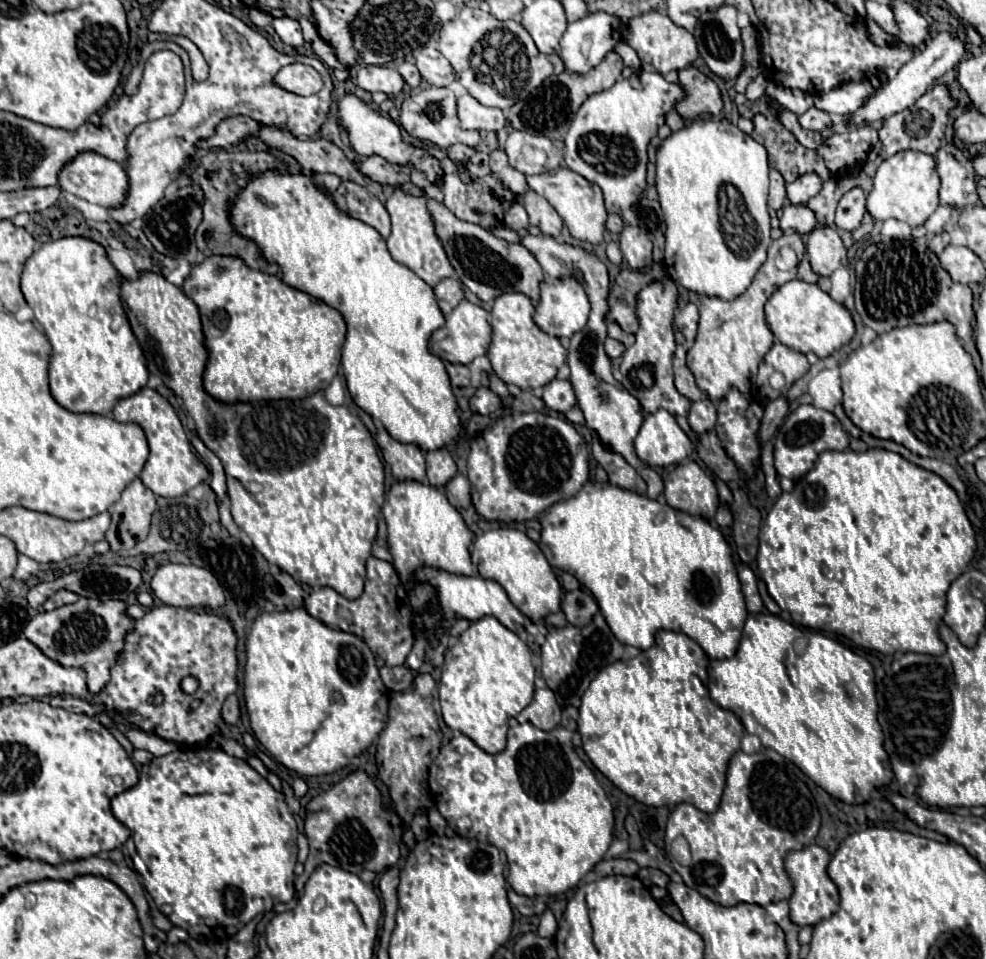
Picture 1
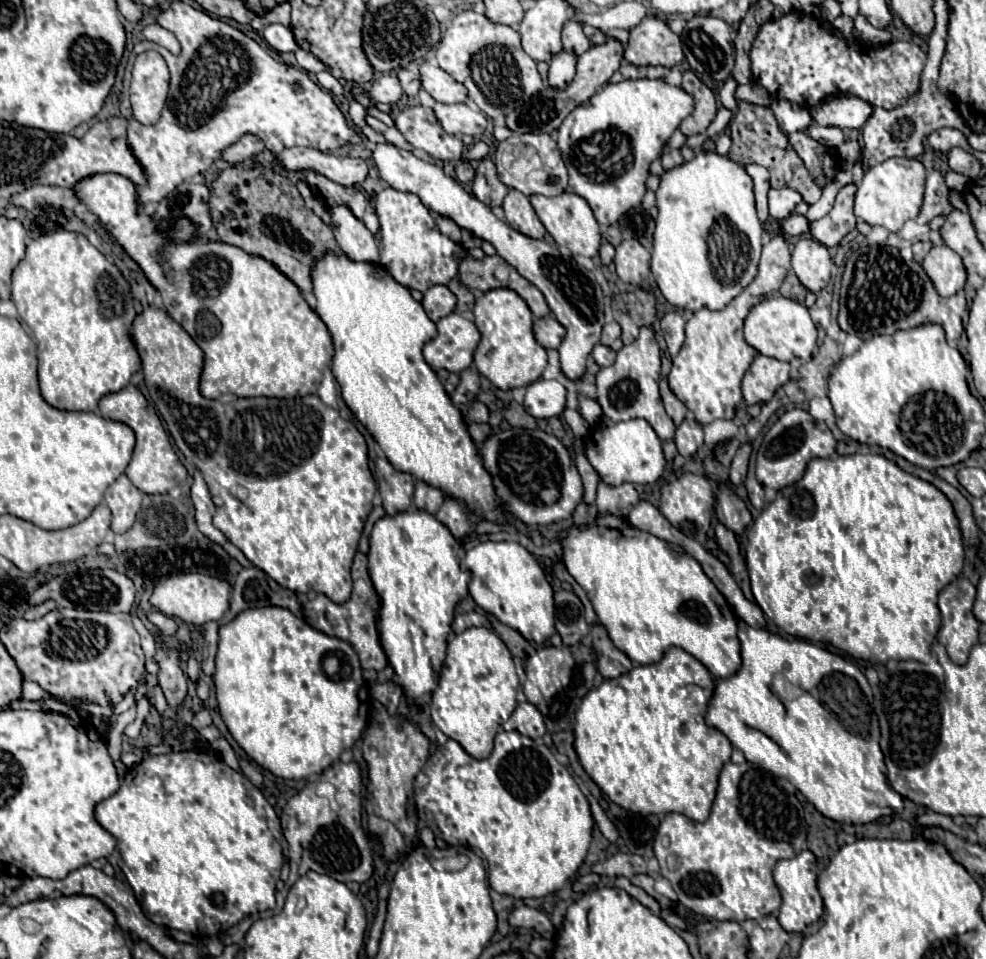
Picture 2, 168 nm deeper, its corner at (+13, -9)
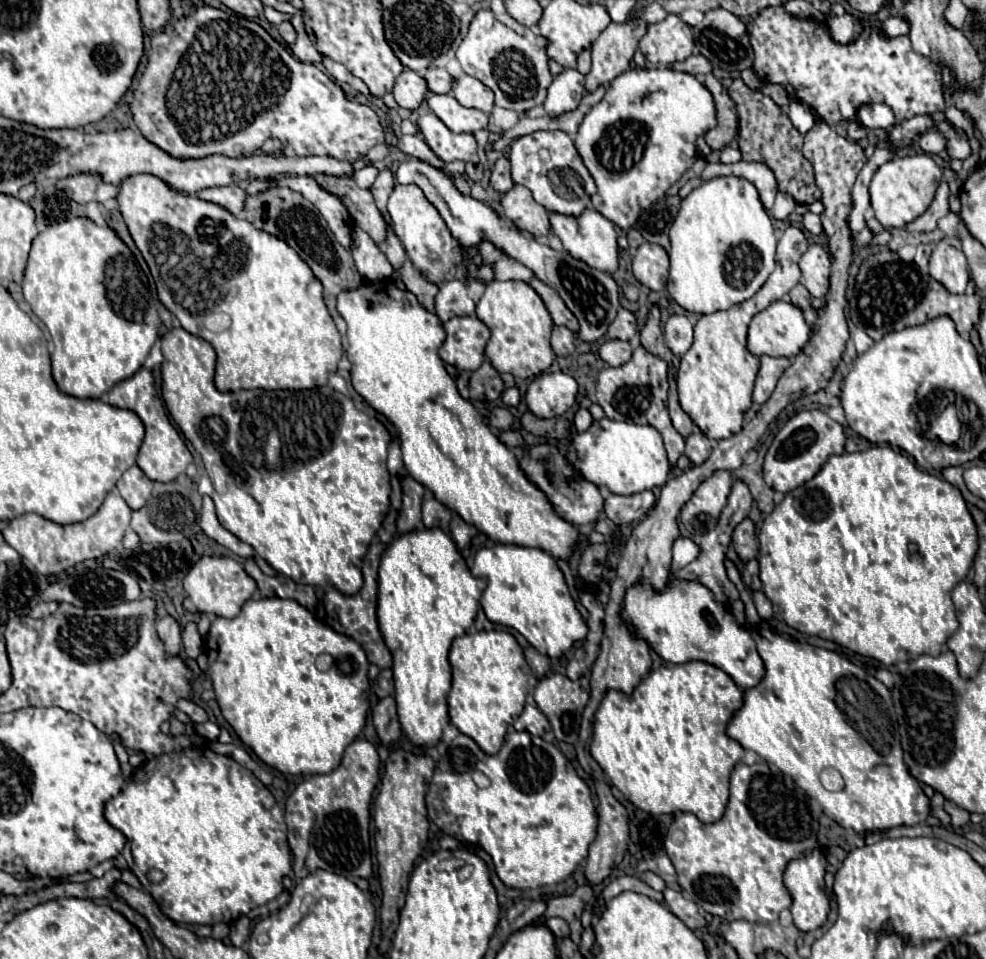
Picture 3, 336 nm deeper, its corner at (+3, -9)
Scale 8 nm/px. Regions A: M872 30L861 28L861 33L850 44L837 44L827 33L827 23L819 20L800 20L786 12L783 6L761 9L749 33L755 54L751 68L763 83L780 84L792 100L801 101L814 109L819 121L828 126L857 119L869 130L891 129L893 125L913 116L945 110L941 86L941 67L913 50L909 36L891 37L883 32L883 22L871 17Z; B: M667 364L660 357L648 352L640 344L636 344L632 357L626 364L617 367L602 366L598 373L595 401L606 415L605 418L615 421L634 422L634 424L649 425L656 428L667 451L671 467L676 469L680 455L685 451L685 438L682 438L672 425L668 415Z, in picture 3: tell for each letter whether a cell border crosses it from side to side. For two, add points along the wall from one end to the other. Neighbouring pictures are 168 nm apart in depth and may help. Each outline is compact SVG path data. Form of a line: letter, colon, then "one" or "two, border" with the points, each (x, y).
A: two, border (857, 118), (856, 111), (863, 104), (880, 102), (885, 103), (892, 110), (897, 122)
B: one

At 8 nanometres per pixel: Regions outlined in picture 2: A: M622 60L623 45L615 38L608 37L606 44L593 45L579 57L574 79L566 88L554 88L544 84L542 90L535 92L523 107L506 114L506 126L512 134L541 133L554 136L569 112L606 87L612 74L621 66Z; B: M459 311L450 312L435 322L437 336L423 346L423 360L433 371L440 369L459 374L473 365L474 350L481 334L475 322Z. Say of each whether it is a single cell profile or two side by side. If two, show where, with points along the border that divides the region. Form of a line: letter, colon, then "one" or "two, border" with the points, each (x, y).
A: one
B: one

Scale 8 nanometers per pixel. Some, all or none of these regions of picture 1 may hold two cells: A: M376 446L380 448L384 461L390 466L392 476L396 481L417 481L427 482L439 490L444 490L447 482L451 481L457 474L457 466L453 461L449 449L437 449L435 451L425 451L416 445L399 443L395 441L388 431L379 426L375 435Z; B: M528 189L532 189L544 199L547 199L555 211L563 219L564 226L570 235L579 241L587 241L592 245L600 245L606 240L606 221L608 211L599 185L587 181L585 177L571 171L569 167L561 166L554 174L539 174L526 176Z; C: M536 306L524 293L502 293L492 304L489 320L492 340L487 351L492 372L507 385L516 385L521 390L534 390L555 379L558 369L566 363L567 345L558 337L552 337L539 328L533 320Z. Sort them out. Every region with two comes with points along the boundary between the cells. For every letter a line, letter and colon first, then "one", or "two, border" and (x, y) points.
A: two, border (422, 450), (425, 461), (425, 479), (427, 481)
B: one
C: one

